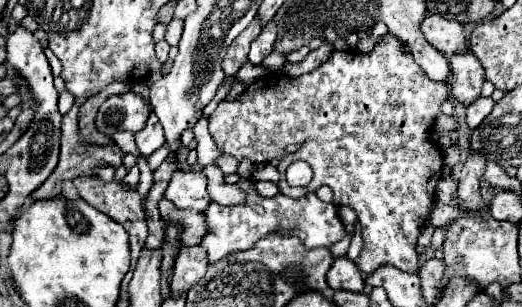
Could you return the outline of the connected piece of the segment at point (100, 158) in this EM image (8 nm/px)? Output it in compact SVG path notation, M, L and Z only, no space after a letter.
M73 106L63 116L63 126L61 126L61 130L63 130L61 132L61 156L59 156L57 172L53 172L53 176L49 176L49 180L45 180L45 184L41 184L41 188L37 188L37 192L33 192L33 198L53 198L53 196L59 196L63 180L73 180L73 178L83 176L83 174L95 174L95 166L97 164L111 164L111 166L119 166L121 164L123 152L117 146L101 148L101 146L89 146L89 144L85 144L85 142L79 140L77 112L79 112L79 108Z

